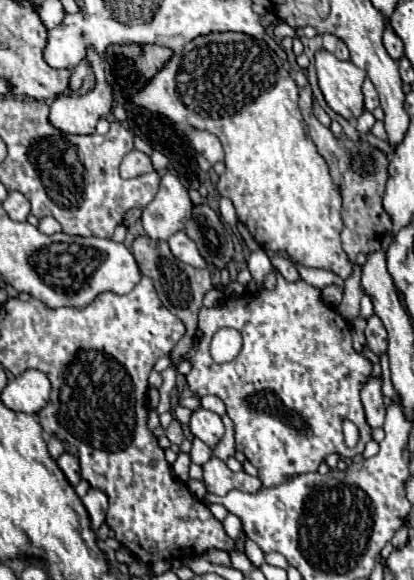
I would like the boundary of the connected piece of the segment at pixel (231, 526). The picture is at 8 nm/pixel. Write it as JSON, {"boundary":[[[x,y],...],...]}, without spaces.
{"boundary":[[[228,514],[228,518],[224,520],[224,528],[226,528],[226,534],[236,542],[238,536],[242,534],[242,524],[240,520],[234,516],[234,514]]]}

